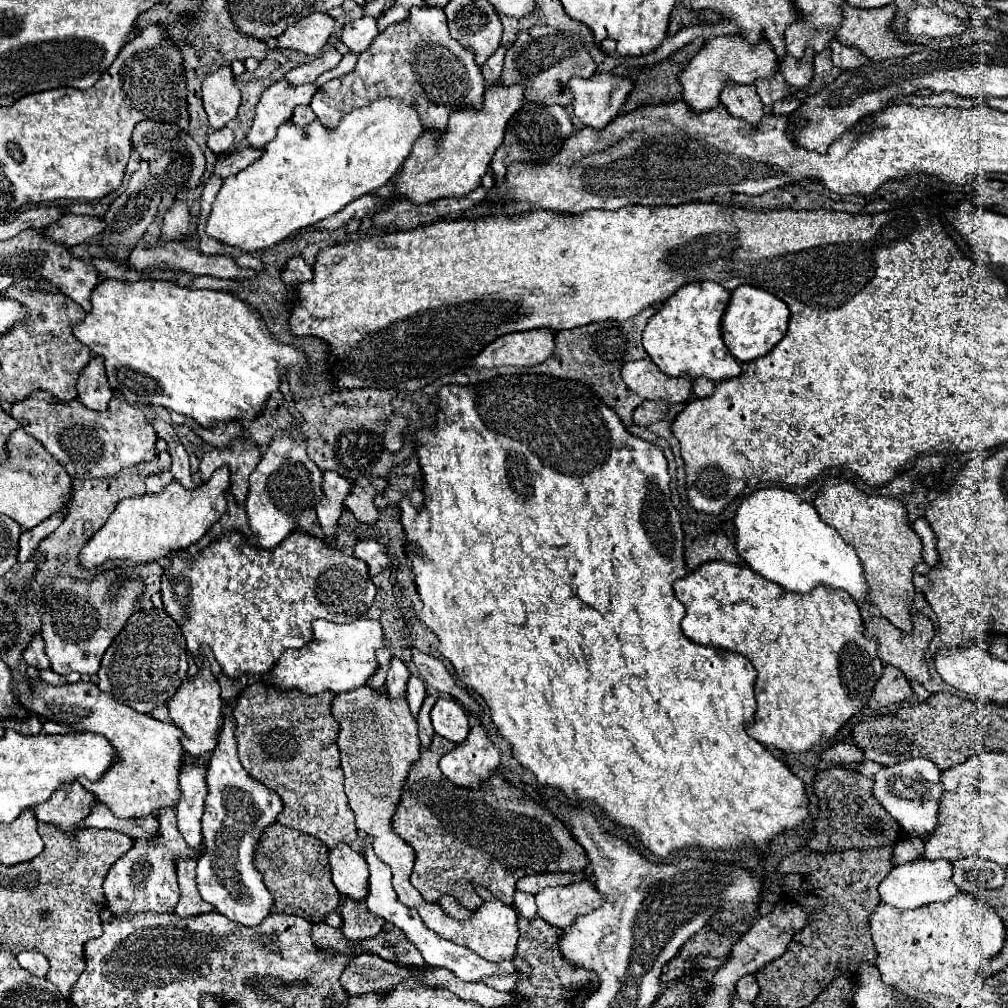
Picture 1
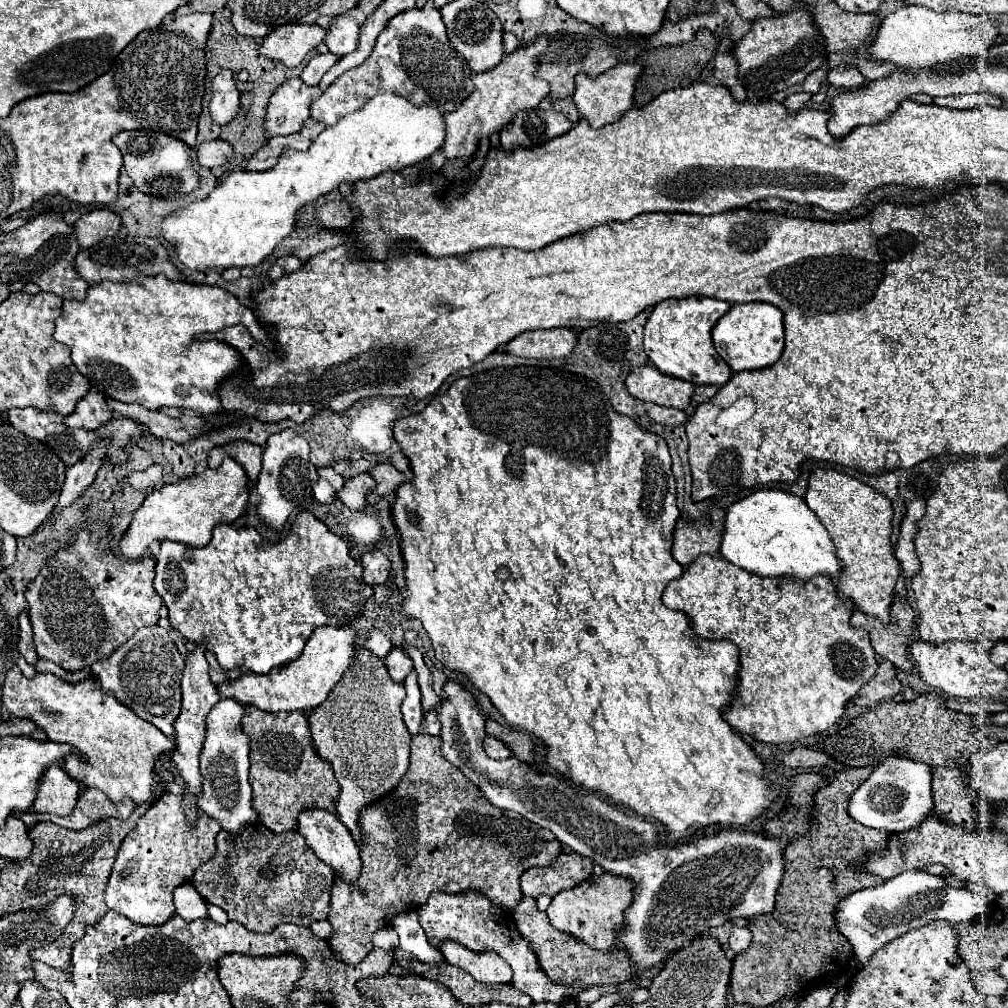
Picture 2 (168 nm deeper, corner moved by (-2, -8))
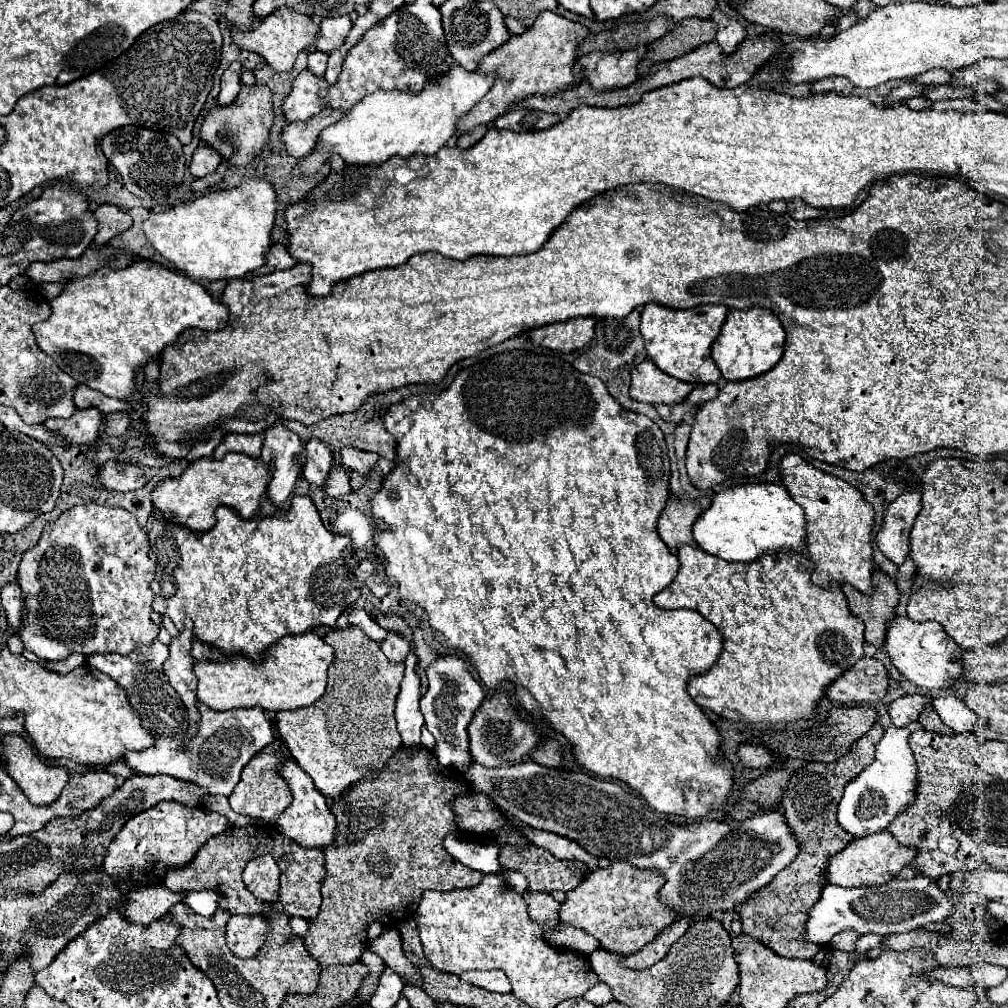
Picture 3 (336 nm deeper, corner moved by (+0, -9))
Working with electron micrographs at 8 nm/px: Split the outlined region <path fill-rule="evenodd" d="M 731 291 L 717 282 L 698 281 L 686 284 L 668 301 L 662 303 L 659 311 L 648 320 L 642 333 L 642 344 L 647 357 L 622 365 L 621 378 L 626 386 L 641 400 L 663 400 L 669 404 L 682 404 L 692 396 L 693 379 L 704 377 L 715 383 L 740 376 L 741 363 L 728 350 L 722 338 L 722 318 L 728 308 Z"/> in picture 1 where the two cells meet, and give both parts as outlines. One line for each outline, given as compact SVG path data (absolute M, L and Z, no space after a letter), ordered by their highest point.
M698 281L686 284L648 320L642 344L660 371L671 377L704 377L715 383L740 376L741 363L728 350L722 338L722 318L728 308L731 291L717 282Z
M649 357L622 365L621 378L643 401L663 400L669 404L682 404L693 394L692 378L667 376Z

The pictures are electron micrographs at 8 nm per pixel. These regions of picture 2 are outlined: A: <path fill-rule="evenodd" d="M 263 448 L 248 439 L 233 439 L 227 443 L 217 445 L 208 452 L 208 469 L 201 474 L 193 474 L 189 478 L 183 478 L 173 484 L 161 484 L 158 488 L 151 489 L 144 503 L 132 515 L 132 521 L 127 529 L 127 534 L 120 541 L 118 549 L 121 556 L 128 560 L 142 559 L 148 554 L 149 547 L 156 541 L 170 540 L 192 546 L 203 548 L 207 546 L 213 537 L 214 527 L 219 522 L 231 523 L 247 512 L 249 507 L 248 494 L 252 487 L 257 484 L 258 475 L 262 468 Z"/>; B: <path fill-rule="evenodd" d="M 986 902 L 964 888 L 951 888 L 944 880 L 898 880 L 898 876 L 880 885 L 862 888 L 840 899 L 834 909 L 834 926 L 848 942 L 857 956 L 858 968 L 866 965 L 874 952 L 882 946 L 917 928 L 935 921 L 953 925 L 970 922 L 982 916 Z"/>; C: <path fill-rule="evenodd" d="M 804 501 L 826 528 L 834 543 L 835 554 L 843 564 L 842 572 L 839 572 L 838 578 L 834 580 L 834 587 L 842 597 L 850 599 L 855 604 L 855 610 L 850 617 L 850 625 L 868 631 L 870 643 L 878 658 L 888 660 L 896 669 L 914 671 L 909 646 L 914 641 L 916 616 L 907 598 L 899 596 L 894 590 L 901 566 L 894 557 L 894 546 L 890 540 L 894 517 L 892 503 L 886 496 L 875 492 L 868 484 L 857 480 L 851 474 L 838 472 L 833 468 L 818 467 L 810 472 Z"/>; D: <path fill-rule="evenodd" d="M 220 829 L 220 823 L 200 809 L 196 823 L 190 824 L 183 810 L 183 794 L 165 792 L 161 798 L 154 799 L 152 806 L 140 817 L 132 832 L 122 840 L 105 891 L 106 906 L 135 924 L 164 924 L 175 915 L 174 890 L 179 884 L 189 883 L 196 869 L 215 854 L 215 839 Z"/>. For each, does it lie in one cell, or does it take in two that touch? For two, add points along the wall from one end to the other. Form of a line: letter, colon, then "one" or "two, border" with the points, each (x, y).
A: two, border (208, 467), (216, 467), (226, 456), (233, 457), (245, 471), (251, 487)
B: one
C: two, border (894, 592), (886, 622), (855, 607)
D: one

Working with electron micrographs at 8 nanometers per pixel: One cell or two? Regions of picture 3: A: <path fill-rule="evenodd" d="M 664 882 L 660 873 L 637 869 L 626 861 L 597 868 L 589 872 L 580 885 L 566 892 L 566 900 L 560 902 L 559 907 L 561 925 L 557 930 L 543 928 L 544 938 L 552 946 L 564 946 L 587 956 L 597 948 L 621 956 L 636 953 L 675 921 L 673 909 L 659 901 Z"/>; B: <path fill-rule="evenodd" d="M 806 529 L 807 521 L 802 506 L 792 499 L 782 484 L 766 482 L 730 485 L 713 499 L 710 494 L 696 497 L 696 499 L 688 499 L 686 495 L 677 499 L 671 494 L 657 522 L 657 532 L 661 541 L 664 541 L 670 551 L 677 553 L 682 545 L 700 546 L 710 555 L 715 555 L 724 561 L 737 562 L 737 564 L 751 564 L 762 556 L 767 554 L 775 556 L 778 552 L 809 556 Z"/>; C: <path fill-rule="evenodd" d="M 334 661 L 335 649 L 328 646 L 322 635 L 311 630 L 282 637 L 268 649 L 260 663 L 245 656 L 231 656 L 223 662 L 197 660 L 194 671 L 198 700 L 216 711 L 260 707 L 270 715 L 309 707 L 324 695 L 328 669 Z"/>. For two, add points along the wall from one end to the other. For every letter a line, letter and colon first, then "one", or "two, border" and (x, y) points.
A: two, border (561, 924), (571, 924), (588, 932), (597, 940), (599, 947)
B: two, border (712, 499), (691, 526), (693, 539), (697, 545)
C: one

